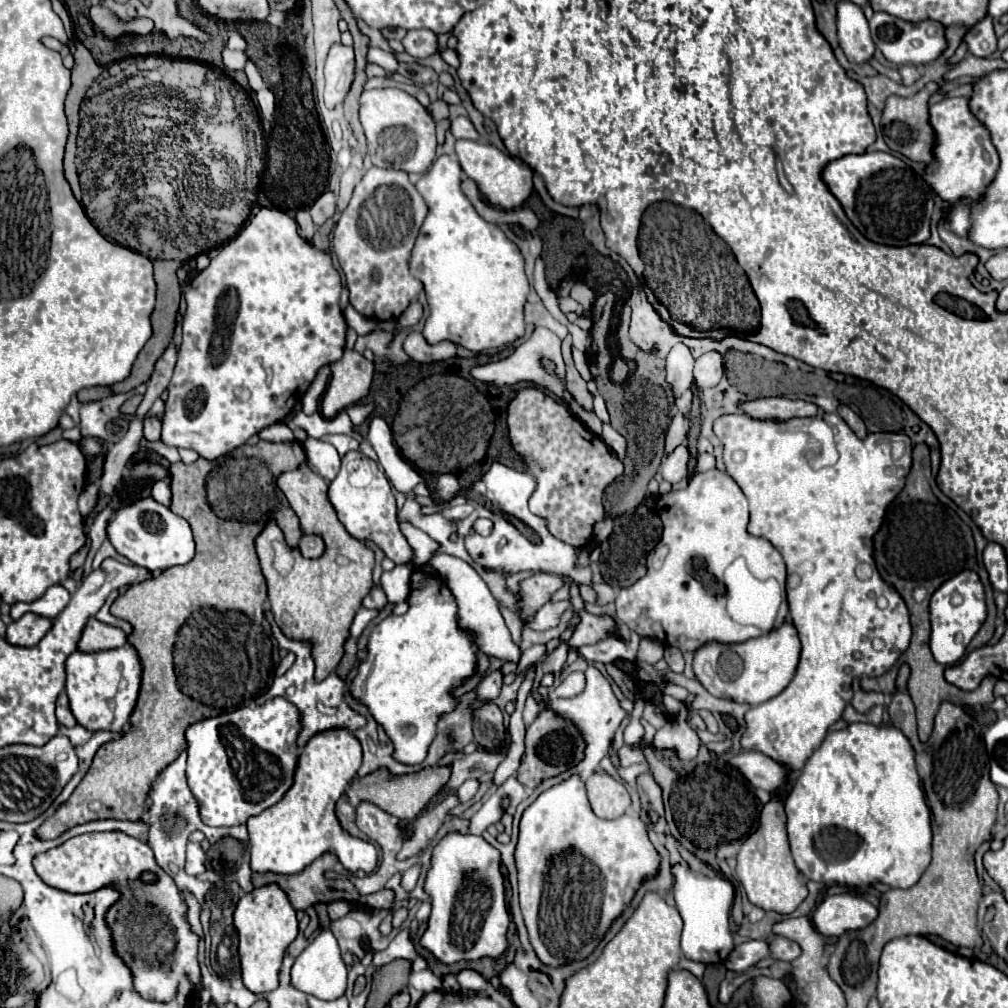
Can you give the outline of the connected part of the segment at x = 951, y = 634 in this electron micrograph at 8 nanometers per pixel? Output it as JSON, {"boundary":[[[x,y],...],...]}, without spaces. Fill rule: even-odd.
{"boundary":[[[963,571],[957,577],[945,581],[937,591],[935,597],[931,597],[929,605],[931,633],[929,646],[937,663],[943,665],[955,665],[965,655],[965,647],[973,639],[973,635],[979,631],[987,617],[985,607],[985,593],[983,585],[979,581],[979,575],[973,571]]]}

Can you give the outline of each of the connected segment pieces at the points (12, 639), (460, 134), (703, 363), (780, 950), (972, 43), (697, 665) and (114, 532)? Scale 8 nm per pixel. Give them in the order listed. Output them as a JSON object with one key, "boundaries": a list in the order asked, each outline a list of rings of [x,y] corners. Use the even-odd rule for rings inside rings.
{"boundaries":[[[[25,613],[19,621],[13,621],[7,627],[7,641],[11,645],[33,647],[45,637],[51,623],[53,623],[51,619],[45,619],[45,617],[33,615],[33,613]]],[[[457,117],[451,121],[451,133],[455,135],[455,139],[473,139],[479,141],[479,133],[475,131],[473,123],[469,117]]],[[[705,353],[695,361],[695,369],[693,369],[693,381],[695,387],[707,389],[707,387],[715,387],[723,377],[723,359],[717,353]]],[[[779,935],[773,941],[769,941],[769,949],[771,949],[771,957],[777,961],[793,961],[801,953],[797,951],[797,943]]],[[[989,17],[981,19],[977,25],[973,25],[963,41],[967,43],[967,51],[975,57],[989,57],[997,51],[997,37],[993,27],[993,21]]],[[[785,621],[771,633],[757,639],[747,639],[737,645],[723,645],[717,641],[705,643],[695,651],[693,671],[695,677],[711,695],[725,697],[737,703],[759,705],[779,695],[789,685],[799,663],[799,653],[801,653],[801,643],[797,629],[791,621]],[[739,661],[743,661],[741,675],[739,675]]],[[[151,497],[119,509],[111,519],[107,533],[119,553],[149,571],[163,571],[175,565],[185,565],[195,555],[195,542],[189,523]]]]}

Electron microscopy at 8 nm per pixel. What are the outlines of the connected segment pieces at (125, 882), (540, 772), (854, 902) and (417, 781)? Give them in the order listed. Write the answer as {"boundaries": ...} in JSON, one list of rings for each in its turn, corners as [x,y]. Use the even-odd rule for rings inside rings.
{"boundaries":[[[[125,833],[79,835],[37,855],[33,867],[49,887],[65,893],[93,893],[109,885],[119,891],[121,897],[107,909],[105,923],[111,929],[113,949],[131,969],[133,987],[143,999],[169,1003],[177,995],[183,977],[193,985],[201,985],[201,969],[197,961],[199,935],[191,931],[187,921],[189,907],[175,881],[157,865],[147,843]],[[145,871],[155,873],[157,879],[153,883],[143,883],[141,875]]],[[[541,711],[527,729],[525,753],[521,759],[521,767],[517,771],[517,779],[527,789],[535,789],[541,779],[555,777],[561,771],[577,765],[581,761],[583,749],[585,749],[585,741],[581,739],[577,727],[569,727],[565,719],[557,719],[557,715],[549,715],[549,711]]],[[[829,895],[813,911],[812,923],[825,937],[839,937],[845,931],[867,927],[877,917],[877,909],[859,895]]],[[[425,767],[423,771],[419,771],[415,775],[403,775],[403,777],[387,777],[387,775],[389,773],[385,769],[379,769],[371,775],[357,779],[357,783],[345,791],[341,801],[349,803],[351,807],[359,805],[361,801],[371,801],[371,803],[377,803],[383,811],[411,813],[411,817],[415,817],[417,813],[421,813],[425,809],[425,805],[428,805],[431,797],[435,793],[439,793],[439,789],[449,781],[451,769],[449,767]]]]}

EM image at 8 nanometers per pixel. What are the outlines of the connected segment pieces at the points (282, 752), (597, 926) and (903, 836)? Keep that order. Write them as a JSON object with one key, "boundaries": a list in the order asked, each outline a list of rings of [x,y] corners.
{"boundaries":[[[[273,697],[269,699],[267,703],[263,705],[257,705],[257,707],[239,707],[235,711],[229,711],[229,713],[221,713],[217,717],[211,717],[211,719],[203,719],[201,723],[195,723],[193,727],[189,727],[189,731],[185,733],[185,737],[189,739],[189,747],[187,747],[187,785],[193,793],[193,797],[197,799],[197,805],[199,805],[199,815],[201,815],[201,821],[205,825],[211,825],[211,827],[235,827],[235,825],[245,825],[249,817],[253,815],[259,815],[263,813],[265,809],[273,807],[275,803],[279,803],[283,799],[283,795],[289,791],[289,787],[293,785],[293,777],[295,777],[295,769],[297,769],[297,759],[299,759],[299,753],[297,753],[297,733],[301,729],[301,713],[299,709],[287,701],[285,697]]],[[[571,775],[559,785],[543,791],[523,813],[519,823],[519,843],[515,851],[519,871],[519,901],[537,957],[551,967],[585,959],[599,945],[611,921],[621,915],[641,881],[659,869],[659,855],[651,845],[639,815],[625,813],[617,819],[599,819],[587,801],[585,783]]],[[[851,723],[843,731],[829,733],[825,737],[825,741],[821,743],[821,747],[805,763],[805,769],[803,769],[801,777],[797,779],[789,799],[785,803],[785,813],[787,813],[787,833],[789,833],[789,841],[791,841],[793,859],[799,867],[799,871],[811,881],[821,881],[821,883],[827,883],[827,885],[833,885],[833,883],[851,885],[851,887],[885,883],[889,887],[907,889],[921,879],[923,871],[931,863],[931,811],[925,803],[925,795],[921,791],[921,779],[919,779],[917,769],[915,769],[915,751],[913,751],[913,745],[907,739],[907,735],[893,725],[891,727],[877,727],[877,725],[871,725],[871,723]]]]}

